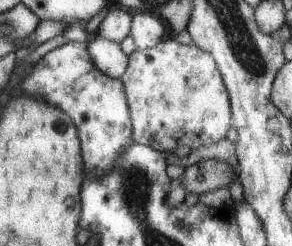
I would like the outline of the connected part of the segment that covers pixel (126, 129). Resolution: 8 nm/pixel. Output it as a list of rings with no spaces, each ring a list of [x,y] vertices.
[[[69,41],[55,48],[33,66],[33,71],[21,82],[24,95],[54,103],[64,109],[75,122],[81,142],[83,162],[86,166],[86,176],[105,175],[112,165],[117,163],[119,156],[134,143],[134,127],[130,122],[130,106],[127,103],[127,93],[120,79],[105,75],[91,59],[86,41]]]

